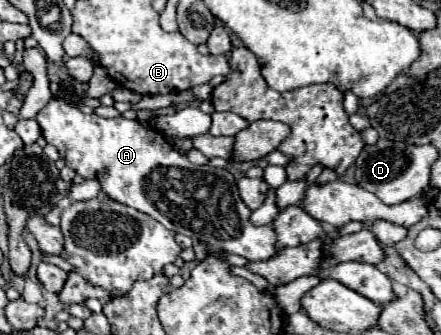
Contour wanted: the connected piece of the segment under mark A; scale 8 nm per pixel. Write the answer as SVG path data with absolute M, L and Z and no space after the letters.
M58 97L50 99L36 115L36 121L44 139L58 149L66 165L84 179L98 179L102 191L118 203L148 213L174 233L242 255L248 261L264 261L276 253L274 229L250 223L250 209L238 195L234 175L228 169L190 163L188 157L176 151L154 127L124 117L102 119L94 113L86 115Z

